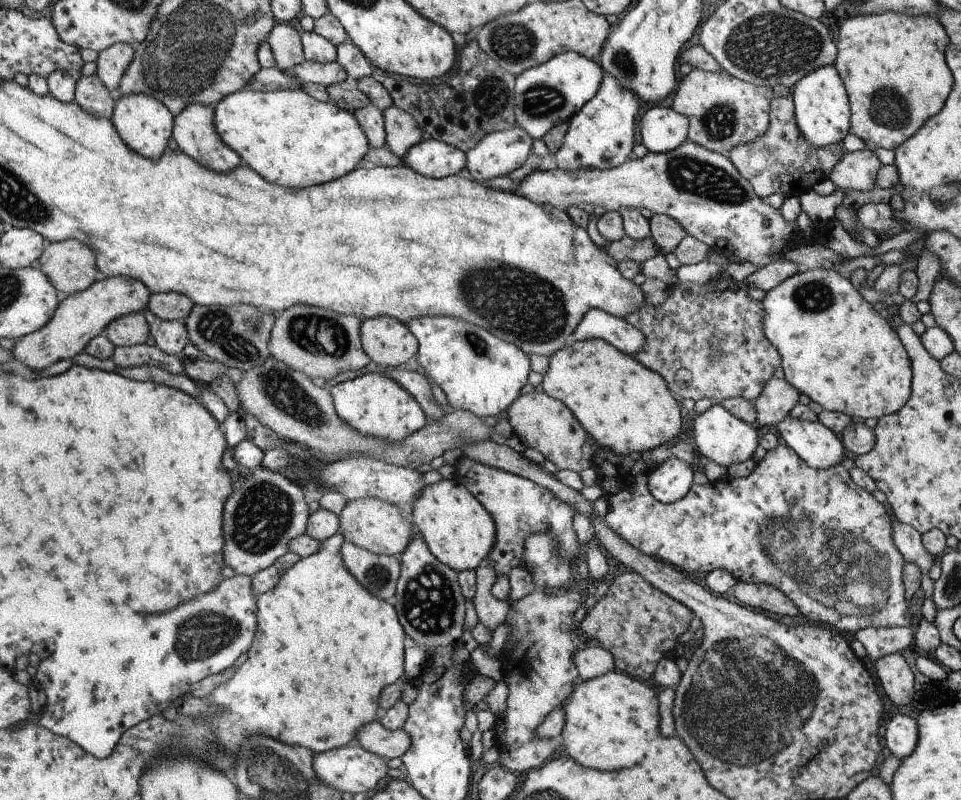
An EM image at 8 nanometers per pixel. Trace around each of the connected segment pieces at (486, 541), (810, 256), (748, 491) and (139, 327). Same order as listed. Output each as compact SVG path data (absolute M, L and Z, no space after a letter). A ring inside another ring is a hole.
M455 479L426 486L413 506L414 524L432 555L457 573L477 570L496 544L496 524L490 512Z
M818 241L815 245L802 244L799 247L786 250L782 254L781 260L798 264L809 270L815 270L816 268L832 270L836 262L842 262L845 259L834 253L833 250L824 248Z
M676 439L675 441L662 444L650 452L642 452L642 454L614 454L608 448L602 448L594 442L594 462L593 465L597 469L598 484L602 486L602 492L608 498L610 509L608 514L604 516L604 524L614 530L622 540L626 540L627 544L632 544L634 548L638 548L639 552L658 558L674 569L682 571L684 574L693 574L694 572L713 572L717 569L728 570L734 579L738 582L751 584L768 584L781 591L787 598L790 598L798 608L802 616L808 617L815 622L828 624L840 632L858 633L860 629L867 627L909 627L912 620L912 610L906 602L905 585L903 582L903 567L905 564L902 554L897 550L892 540L892 522L890 516L886 512L885 504L881 504L876 500L872 493L864 488L857 486L850 478L849 471L842 465L830 466L830 468L811 468L802 458L799 458L786 444L780 444L774 450L767 452L761 462L756 463L754 471L750 476L744 478L732 478L709 482L708 484L693 484L690 491L681 500L671 504L663 504L656 501L654 496L647 488L648 474L654 470L658 464L663 463L663 458L669 455L676 457L689 465L697 463L699 457L693 447L686 444L686 440Z
M131 313L115 319L104 331L104 335L116 347L134 347L145 344L150 336L144 313Z

